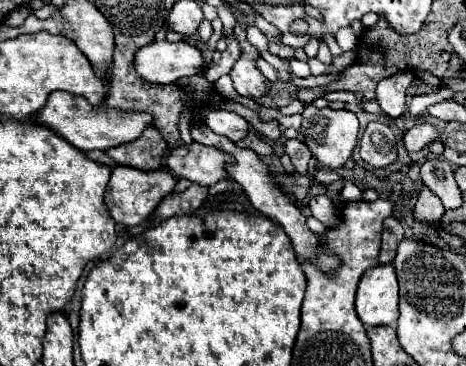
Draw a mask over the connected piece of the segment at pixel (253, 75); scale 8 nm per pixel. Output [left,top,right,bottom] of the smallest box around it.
[231,23,271,99]

